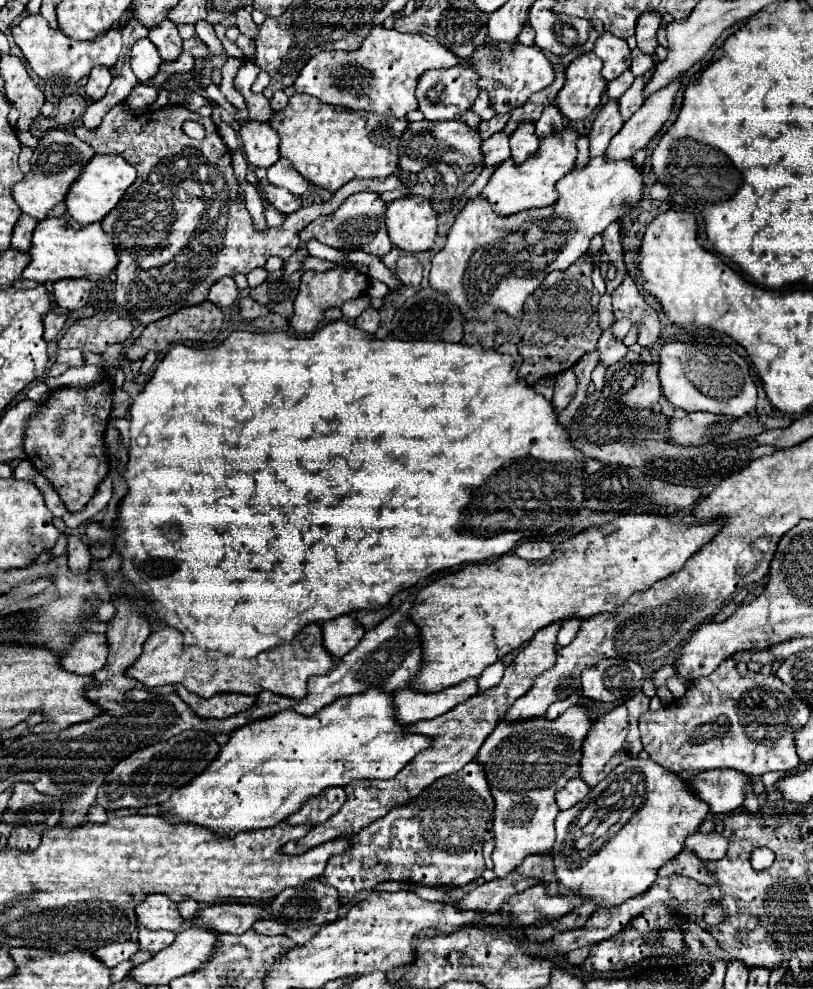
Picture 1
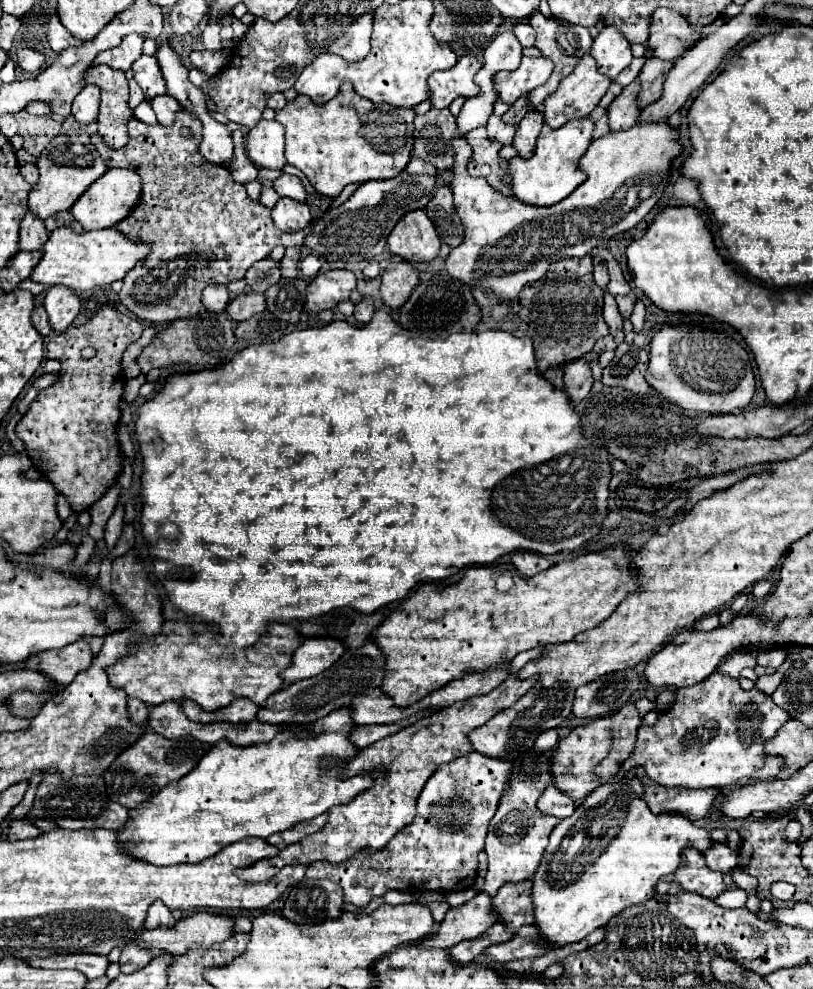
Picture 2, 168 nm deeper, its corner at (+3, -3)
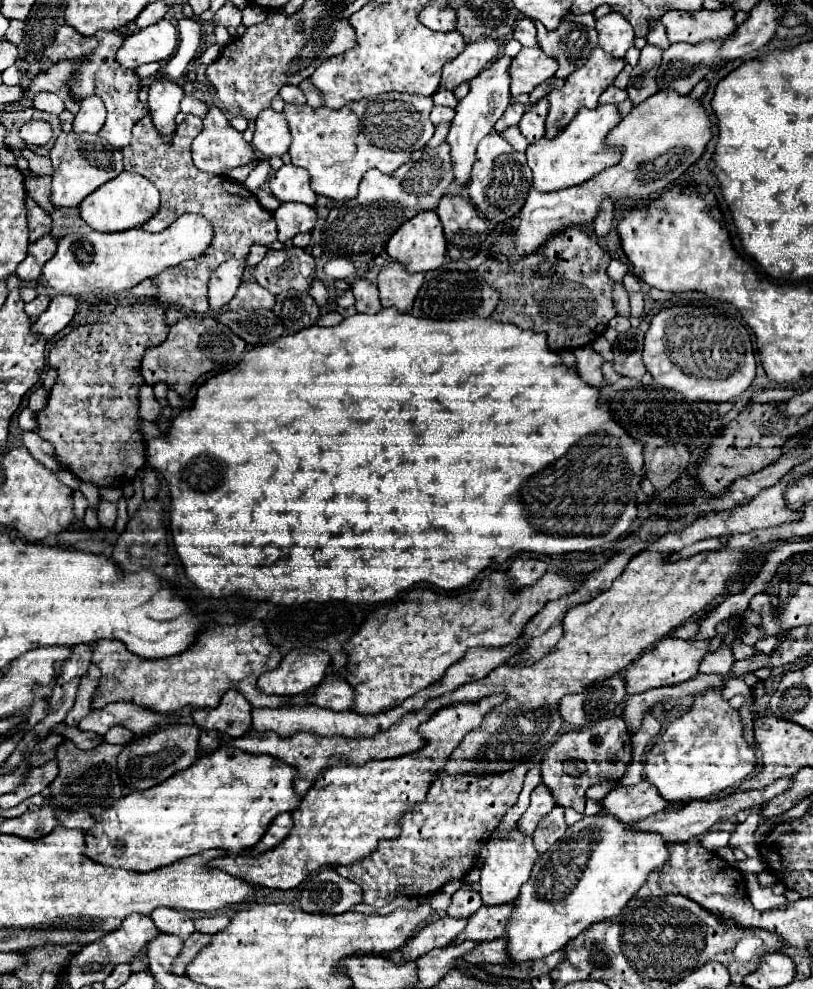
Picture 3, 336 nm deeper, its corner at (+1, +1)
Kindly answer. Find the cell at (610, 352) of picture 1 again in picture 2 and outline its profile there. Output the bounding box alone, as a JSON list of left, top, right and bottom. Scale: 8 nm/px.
[603,291,625,345]

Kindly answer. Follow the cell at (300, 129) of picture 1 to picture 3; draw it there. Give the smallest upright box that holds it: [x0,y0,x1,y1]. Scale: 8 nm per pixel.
[283,91,435,201]

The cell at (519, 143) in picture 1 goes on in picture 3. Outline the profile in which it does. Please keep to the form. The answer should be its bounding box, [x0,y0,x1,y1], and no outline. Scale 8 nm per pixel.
[519,97,549,143]

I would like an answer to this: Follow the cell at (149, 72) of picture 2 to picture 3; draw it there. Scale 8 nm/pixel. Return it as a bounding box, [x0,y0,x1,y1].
[149,79,185,143]

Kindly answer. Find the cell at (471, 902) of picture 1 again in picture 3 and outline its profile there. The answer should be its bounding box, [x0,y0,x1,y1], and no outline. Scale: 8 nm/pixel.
[387,917,467,963]

